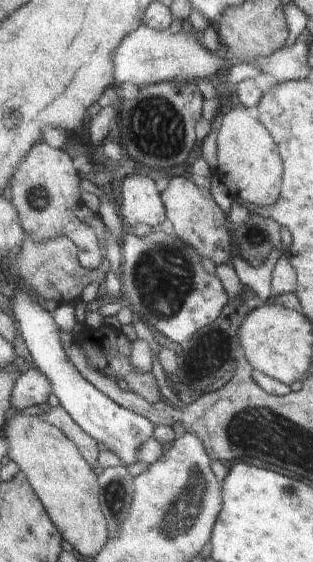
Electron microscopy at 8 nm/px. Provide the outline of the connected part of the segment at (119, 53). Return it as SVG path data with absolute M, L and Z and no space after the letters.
M142 23L133 32L122 38L112 57L114 77L117 82L119 84L132 83L137 86L170 80L184 82L200 78L210 80L216 71L224 67L224 62L229 64L227 54L207 53L199 40L196 39L194 32L184 34L182 29L176 34L172 34L168 30L157 32Z

